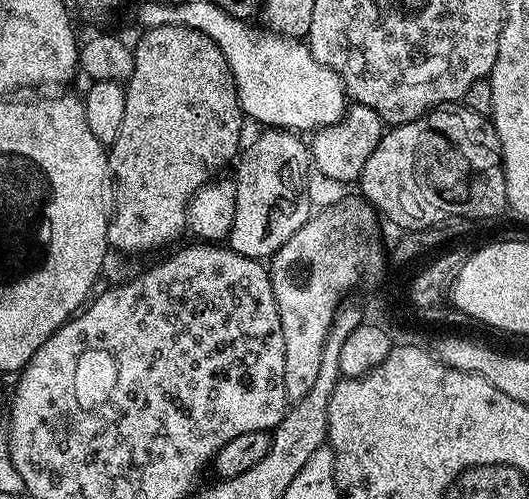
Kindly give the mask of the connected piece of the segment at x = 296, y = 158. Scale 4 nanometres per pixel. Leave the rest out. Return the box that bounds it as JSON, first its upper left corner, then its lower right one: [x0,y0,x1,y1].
[226,128,313,262]

